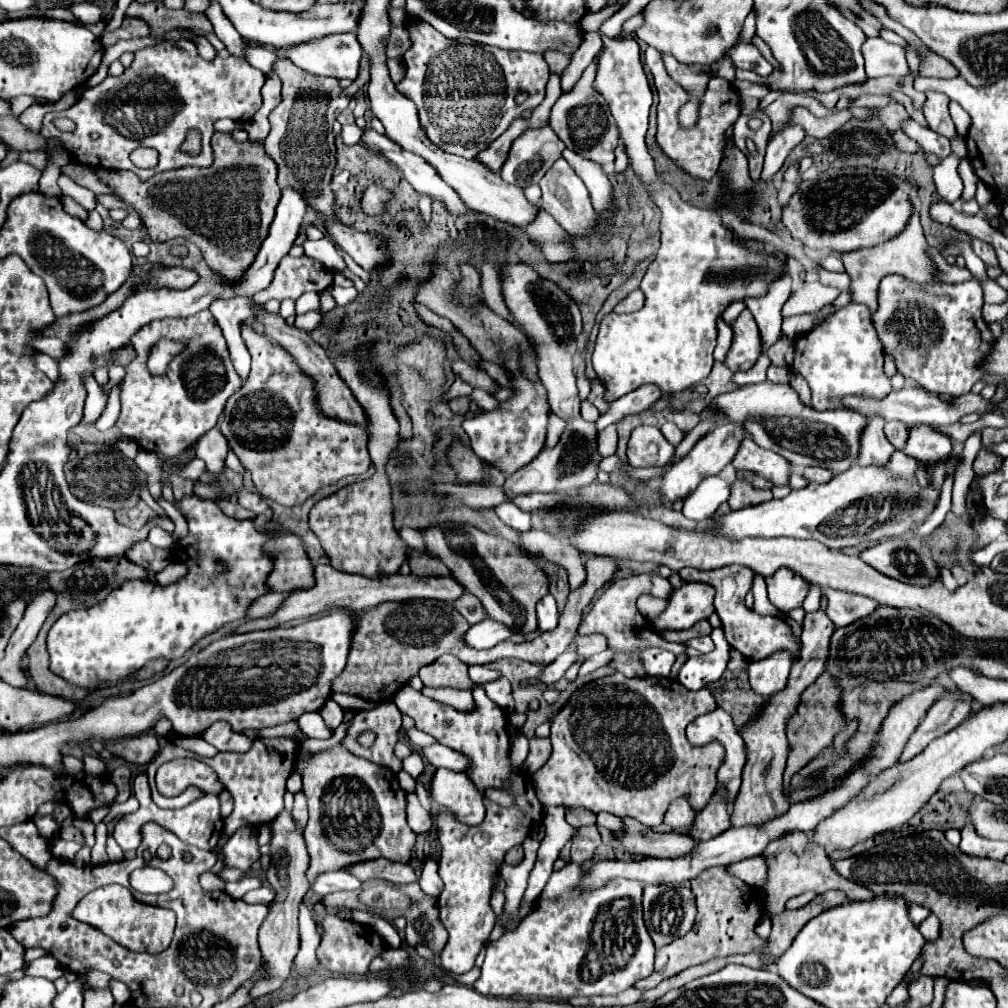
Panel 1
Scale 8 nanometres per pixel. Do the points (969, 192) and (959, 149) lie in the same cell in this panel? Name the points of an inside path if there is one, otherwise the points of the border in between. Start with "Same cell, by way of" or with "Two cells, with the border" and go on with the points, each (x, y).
Two cells, with the border (959, 201), (964, 189), (964, 184), (962, 178), (960, 177), (958, 166), (960, 164), (960, 160), (966, 157)

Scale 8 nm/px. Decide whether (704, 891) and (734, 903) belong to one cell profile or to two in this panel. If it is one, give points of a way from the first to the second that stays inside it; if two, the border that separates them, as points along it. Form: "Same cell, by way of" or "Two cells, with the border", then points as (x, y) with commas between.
Same cell, by way of (722, 892)

